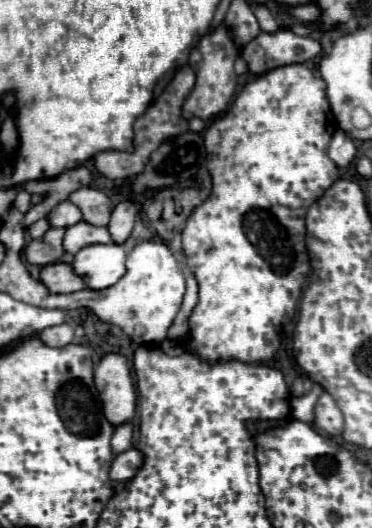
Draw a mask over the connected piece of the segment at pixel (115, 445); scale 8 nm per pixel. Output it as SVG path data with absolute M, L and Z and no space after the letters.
M125 423L121 427L115 429L113 433L113 439L111 439L111 449L113 453L123 453L131 447L131 437L133 437L133 427L131 423Z

